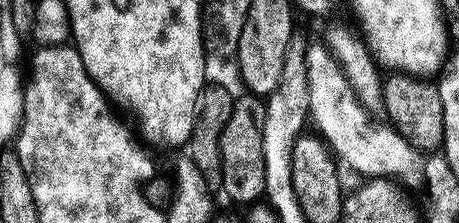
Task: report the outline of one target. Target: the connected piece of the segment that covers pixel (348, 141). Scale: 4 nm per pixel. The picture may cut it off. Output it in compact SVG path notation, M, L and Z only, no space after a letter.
M309 47L307 63L309 113L316 118L319 133L327 140L331 151L364 178L388 178L388 168L400 168L400 164L404 164L404 172L408 172L408 164L412 164L411 145L395 129L378 128L368 122L369 117L356 100L340 63L328 49Z

